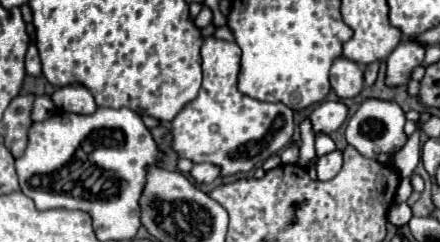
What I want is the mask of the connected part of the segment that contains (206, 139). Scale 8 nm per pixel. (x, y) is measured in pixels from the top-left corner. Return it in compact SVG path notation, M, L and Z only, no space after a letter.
M207 37L203 47L201 47L201 65L203 65L203 85L195 101L191 101L175 119L173 119L173 149L181 157L189 157L195 163L217 163L223 171L223 175L231 173L241 173L241 171L251 171L253 167L261 167L263 161L283 147L293 137L293 111L285 107L283 103L261 103L255 101L243 93L237 91L237 71L239 71L239 57L241 51L237 43L233 41L221 41Z

